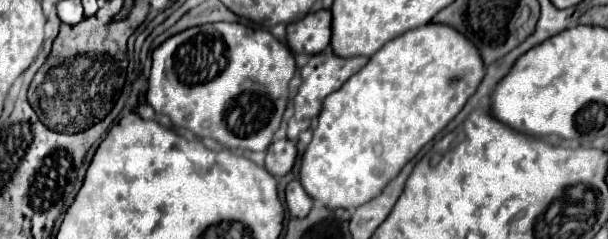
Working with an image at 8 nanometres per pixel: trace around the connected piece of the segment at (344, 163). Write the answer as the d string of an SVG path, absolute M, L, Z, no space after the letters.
M430 21L430 25L420 25L392 39L370 57L364 69L324 101L318 117L320 123L302 157L300 181L304 189L314 201L330 209L356 209L372 201L382 193L388 181L392 181L400 169L460 113L464 103L476 93L484 75L486 69L480 49L450 25Z

